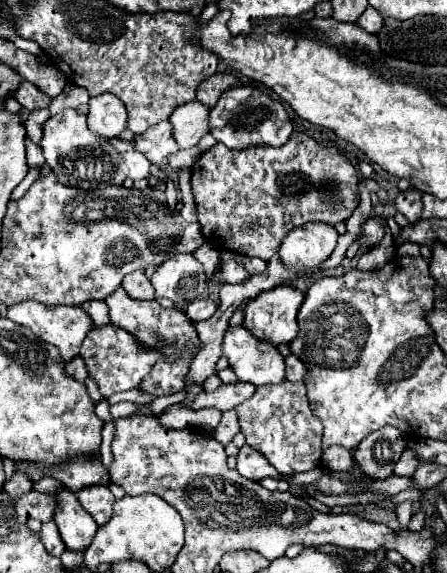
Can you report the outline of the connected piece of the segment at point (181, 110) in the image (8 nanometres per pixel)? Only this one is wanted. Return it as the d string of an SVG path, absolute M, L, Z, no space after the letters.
M192 101L190 105L180 105L174 111L174 117L170 117L170 123L174 125L174 139L178 141L180 149L198 145L198 141L210 131L208 115L210 115L210 109L198 101Z

